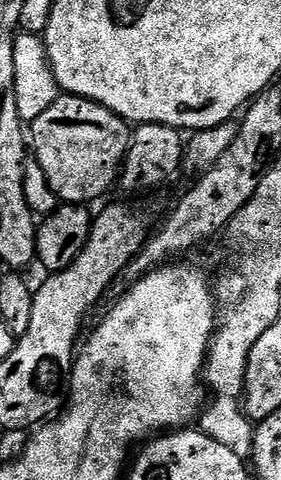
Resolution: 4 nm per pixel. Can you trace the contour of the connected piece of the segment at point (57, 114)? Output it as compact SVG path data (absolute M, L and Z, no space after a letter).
M64 94L57 97L54 104L50 104L50 108L46 108L46 112L42 112L42 116L38 116L30 123L30 150L34 153L34 160L42 168L42 172L46 172L46 180L50 184L50 188L56 193L57 199L64 204L92 204L95 198L100 198L107 192L111 186L117 181L118 175L124 165L124 157L128 151L130 141L130 126L125 119L120 118L112 110L107 110L105 106L98 105L97 102L91 102L88 98L78 98L74 94Z

